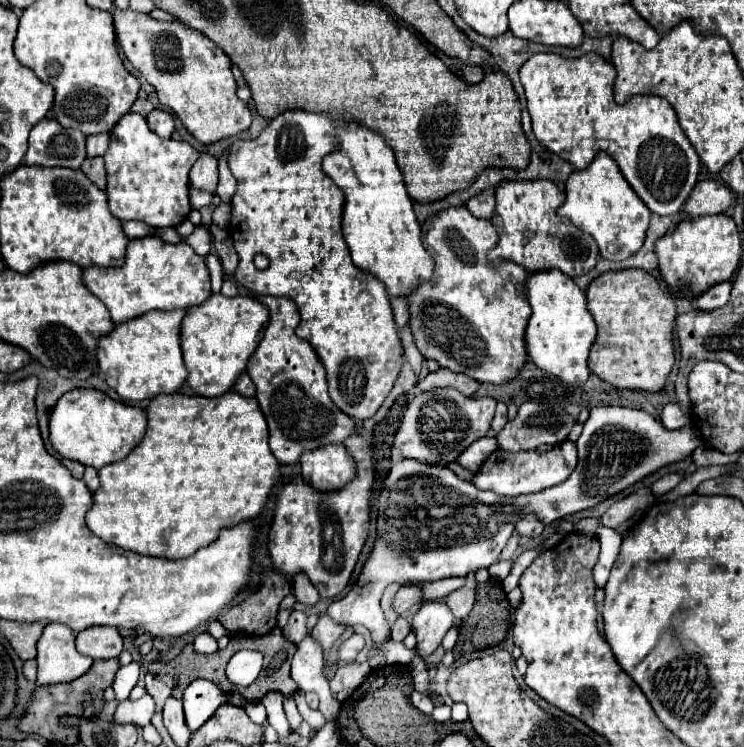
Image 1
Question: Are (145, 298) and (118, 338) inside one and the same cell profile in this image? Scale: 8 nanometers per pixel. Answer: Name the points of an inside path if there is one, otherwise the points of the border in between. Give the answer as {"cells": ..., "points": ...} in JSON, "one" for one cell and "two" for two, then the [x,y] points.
{"cells":"two","points":[[114,324],[125,324],[125,321],[133,320],[135,317],[140,317],[143,313],[148,313],[149,311],[169,312],[173,309],[186,309]]}

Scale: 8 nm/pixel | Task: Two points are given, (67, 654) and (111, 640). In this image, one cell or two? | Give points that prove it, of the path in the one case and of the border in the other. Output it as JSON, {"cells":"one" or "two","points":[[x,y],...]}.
{"cells":"two","points":[[76,632],[75,643],[77,651],[81,653],[81,655],[86,655],[87,657],[91,657],[91,659],[94,660]]}

